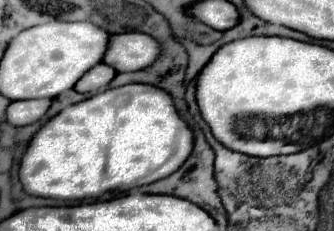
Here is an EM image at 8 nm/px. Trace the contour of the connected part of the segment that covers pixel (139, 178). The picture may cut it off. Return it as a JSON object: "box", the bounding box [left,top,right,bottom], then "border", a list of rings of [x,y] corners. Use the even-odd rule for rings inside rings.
{"box":[18,83,192,201],"border":[[[130,83],[116,89],[106,89],[104,93],[74,103],[48,119],[32,135],[20,161],[18,177],[24,193],[66,201],[98,197],[112,189],[130,191],[134,187],[154,183],[174,173],[192,153],[192,141],[192,131],[176,113],[172,97],[166,91],[152,85]]]}

